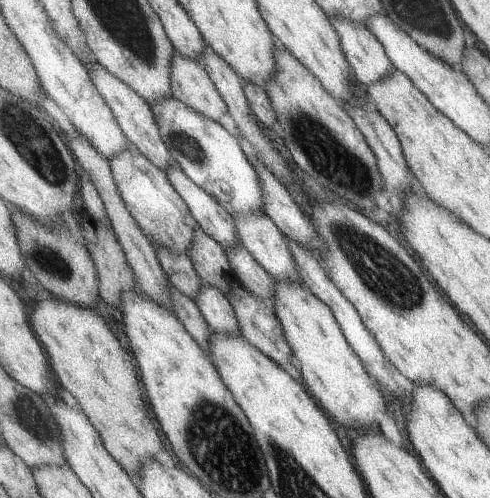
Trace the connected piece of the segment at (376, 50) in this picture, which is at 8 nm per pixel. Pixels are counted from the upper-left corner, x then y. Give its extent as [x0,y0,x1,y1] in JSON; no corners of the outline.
[330,15,394,86]

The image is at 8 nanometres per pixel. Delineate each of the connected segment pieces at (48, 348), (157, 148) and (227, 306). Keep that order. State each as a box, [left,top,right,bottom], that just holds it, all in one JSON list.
[[30,294,164,478],[85,60,174,171],[195,282,239,335]]

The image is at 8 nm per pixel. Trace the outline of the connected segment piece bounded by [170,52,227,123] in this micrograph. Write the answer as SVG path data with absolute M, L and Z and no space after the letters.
M174 52L170 70L171 96L218 123L227 106L202 64Z

